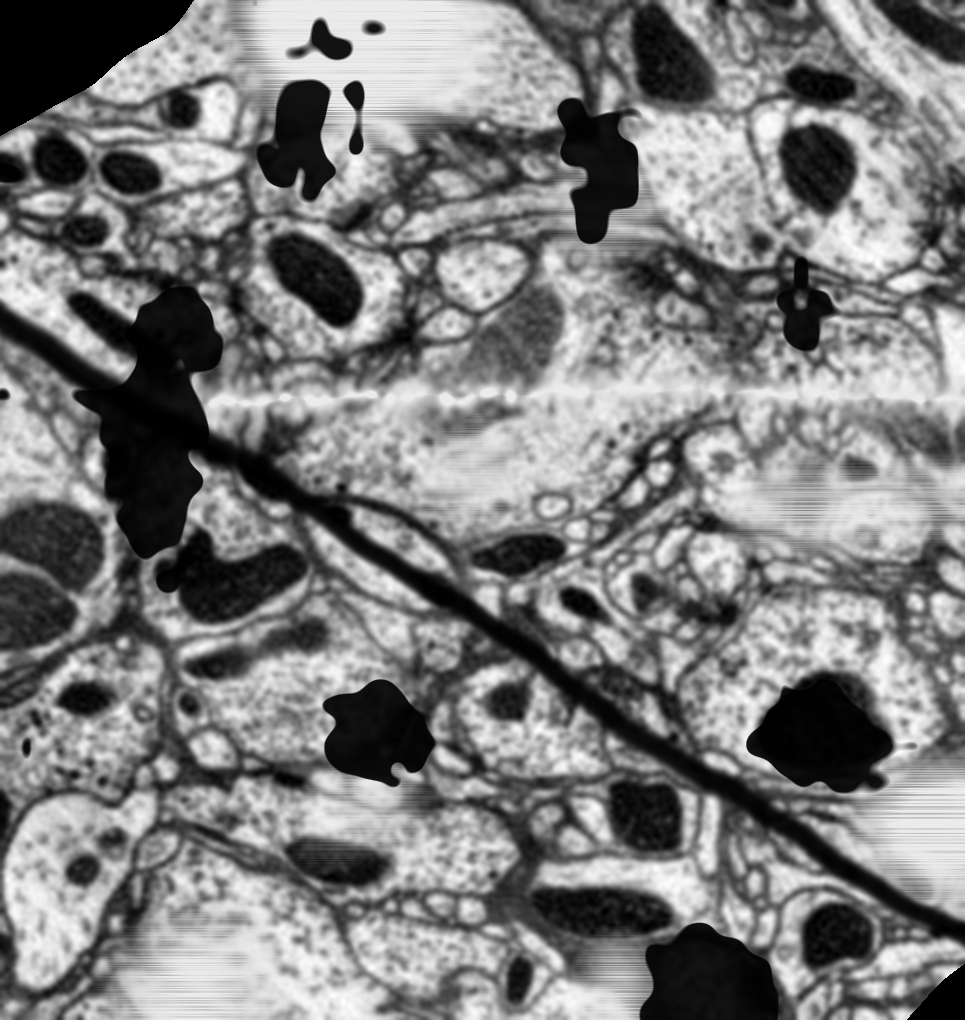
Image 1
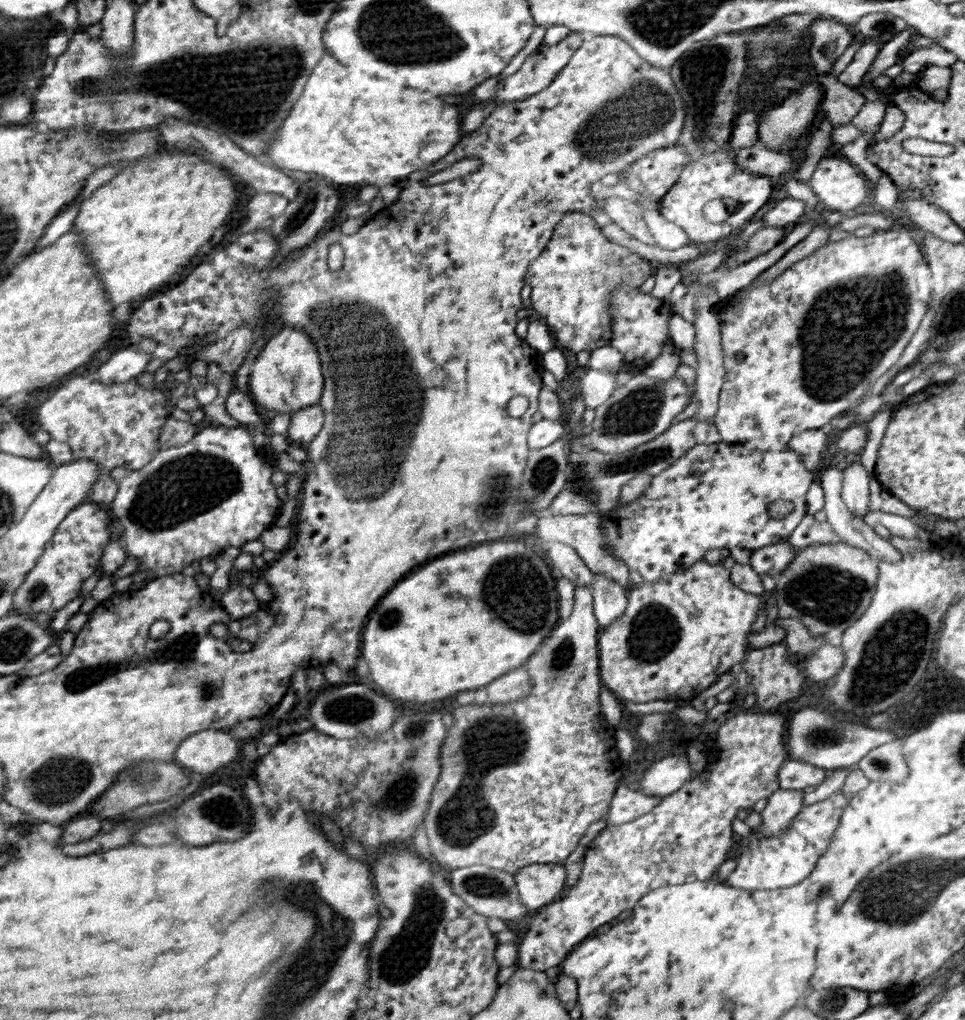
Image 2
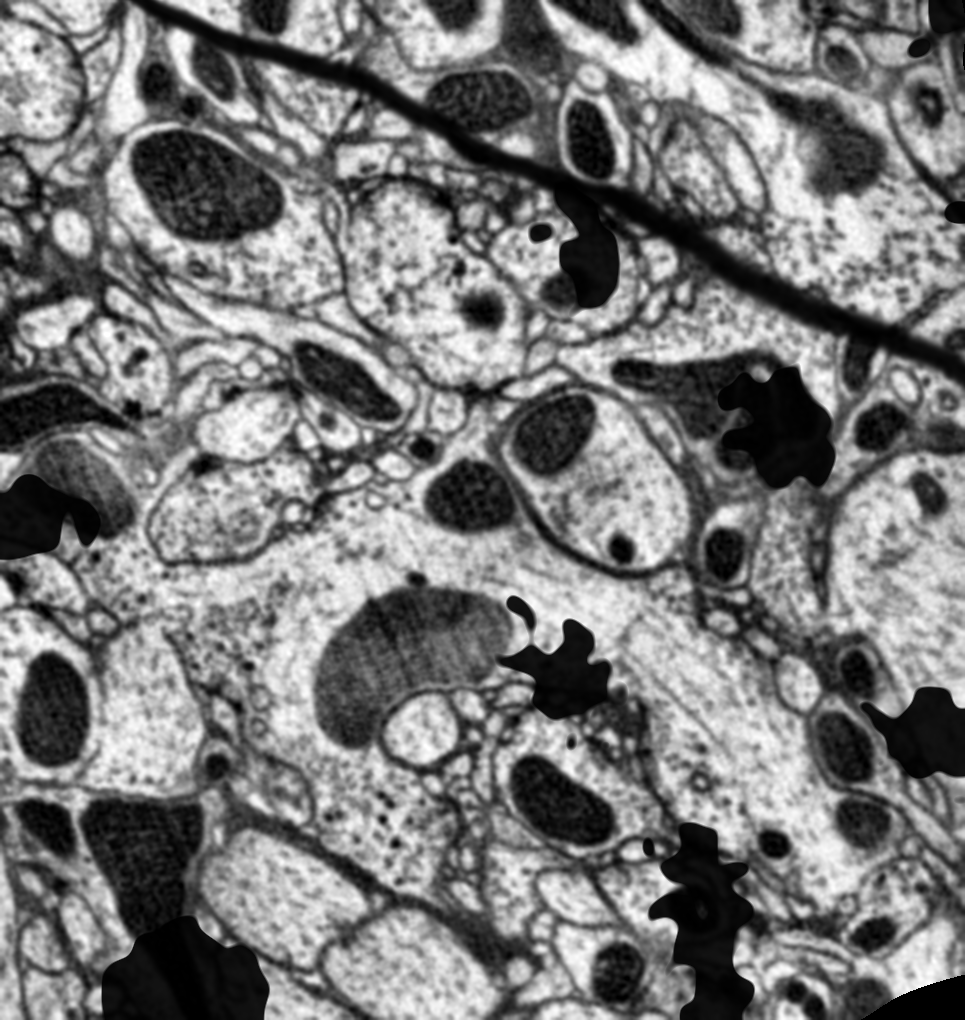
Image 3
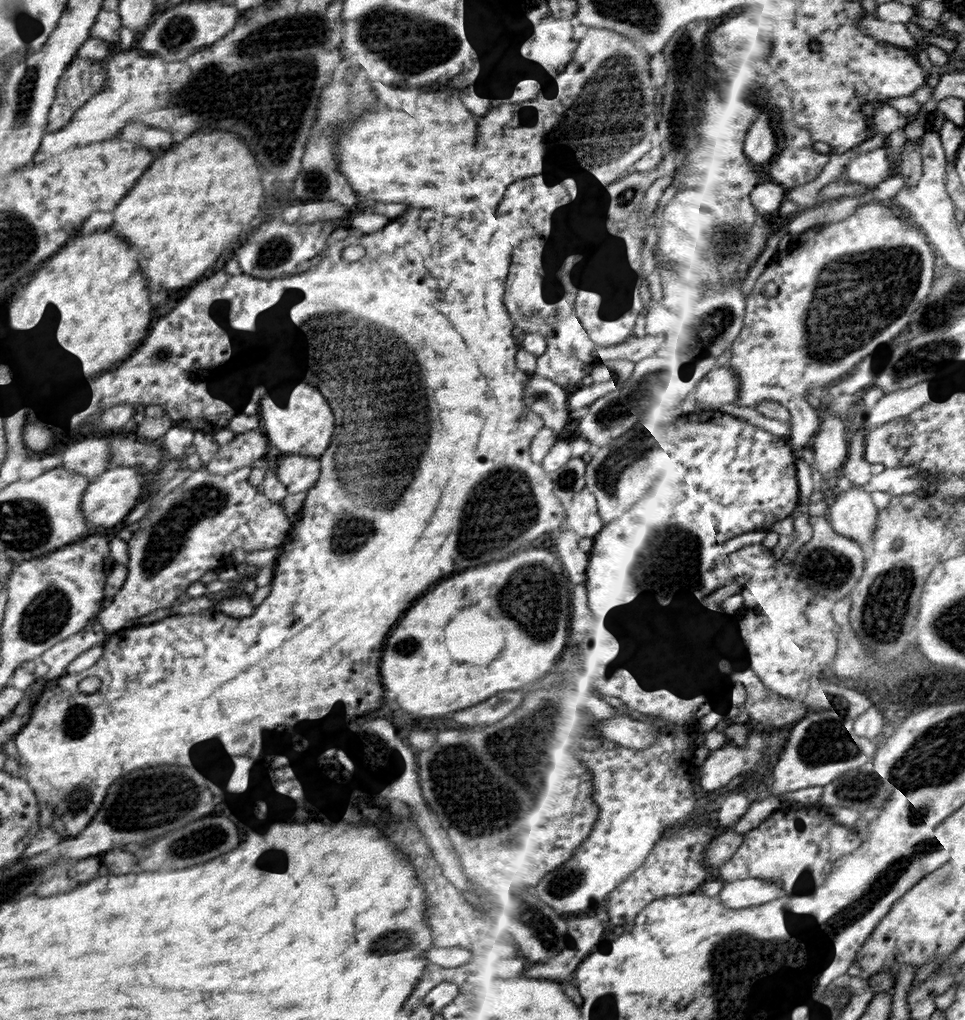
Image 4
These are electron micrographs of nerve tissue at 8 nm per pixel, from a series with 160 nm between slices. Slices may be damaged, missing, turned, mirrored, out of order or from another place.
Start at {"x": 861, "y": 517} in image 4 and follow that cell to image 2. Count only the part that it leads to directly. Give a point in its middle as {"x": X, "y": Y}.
{"x": 855, "y": 490}

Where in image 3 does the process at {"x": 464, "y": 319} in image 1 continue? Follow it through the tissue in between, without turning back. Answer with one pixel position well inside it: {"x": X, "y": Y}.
{"x": 470, "y": 704}

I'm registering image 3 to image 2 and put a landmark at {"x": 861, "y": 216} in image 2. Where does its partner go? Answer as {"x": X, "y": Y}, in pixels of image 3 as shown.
{"x": 97, "y": 221}

